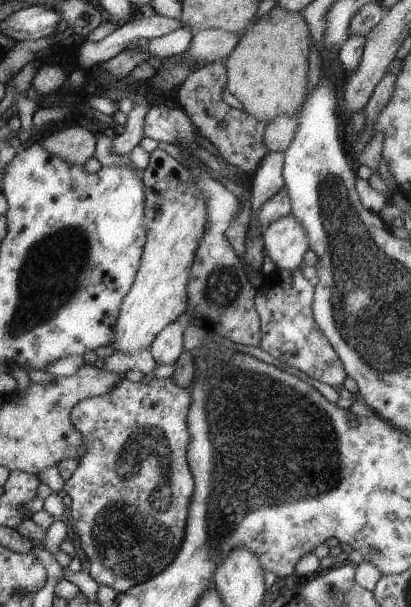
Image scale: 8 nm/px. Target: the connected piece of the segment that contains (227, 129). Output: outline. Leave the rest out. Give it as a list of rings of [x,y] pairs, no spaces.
[[[224,60],[213,61],[190,72],[177,87],[176,96],[188,120],[197,128],[199,134],[216,148],[217,155],[230,166],[247,174],[258,168],[268,152],[263,138],[267,124],[254,120],[246,112],[235,110],[222,101],[220,94],[226,89],[224,64]]]

